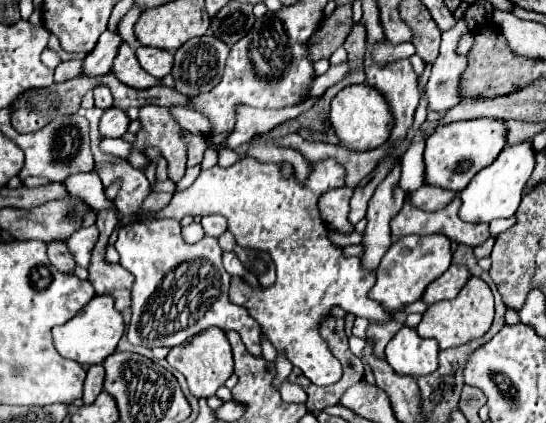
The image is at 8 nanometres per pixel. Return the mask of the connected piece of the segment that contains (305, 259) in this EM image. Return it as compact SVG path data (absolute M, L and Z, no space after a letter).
M243 158L237 164L227 166L227 168L213 166L213 168L203 170L199 174L199 178L187 190L177 192L173 196L173 200L165 208L161 208L159 212L149 212L149 214L141 214L141 216L137 216L137 214L135 216L123 216L121 224L129 226L129 224L135 224L135 222L149 222L149 220L157 220L157 218L181 220L183 216L207 216L207 214L225 216L227 222L229 222L229 232L235 236L239 246L269 252L275 266L277 266L277 282L271 288L251 288L243 278L233 276L231 290L229 290L231 302L245 306L249 310L249 314L261 324L261 328L267 334L267 338L271 340L271 344L277 350L283 350L287 354L289 362L293 366L301 368L301 372L313 384L329 386L335 380L339 380L341 374L343 374L339 360L331 354L331 350L327 348L325 340L319 334L319 324L329 314L329 310L333 306L341 306L343 310L347 310L355 316L363 316L369 322L389 322L389 320L393 320L393 314L387 312L381 302L369 298L369 290L375 284L375 272L365 272L361 268L359 258L345 258L341 254L341 248L335 248L327 240L327 226L321 220L317 200L323 192L343 186L343 176L345 176L345 170L343 170L341 164L337 164L335 160L323 160L323 162L315 162L307 184L301 186L299 182L295 182L293 176L289 180L281 178L279 164L263 164L255 158Z

